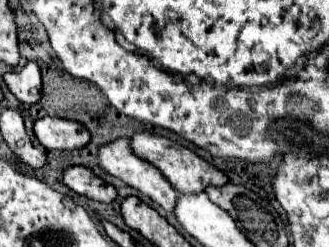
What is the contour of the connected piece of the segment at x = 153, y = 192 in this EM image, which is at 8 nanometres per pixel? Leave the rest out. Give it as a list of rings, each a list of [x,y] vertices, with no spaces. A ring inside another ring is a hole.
[[[119,138],[115,142],[103,144],[97,150],[97,160],[105,174],[111,174],[123,180],[127,186],[143,192],[161,208],[169,212],[173,210],[177,200],[175,188],[169,186],[169,182],[159,174],[157,168],[131,152],[129,138]]]

